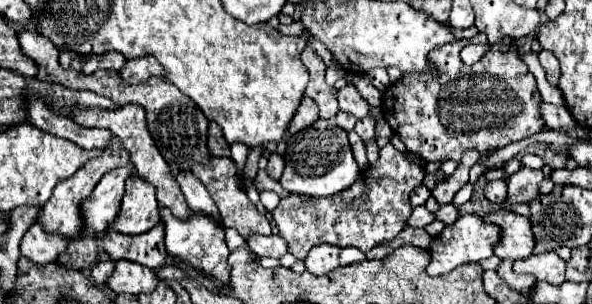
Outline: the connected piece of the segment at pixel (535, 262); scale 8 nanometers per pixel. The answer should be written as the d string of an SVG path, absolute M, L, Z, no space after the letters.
M556 253L530 255L524 261L514 261L514 273L530 273L538 281L548 281L552 285L562 285L564 279L564 261Z

